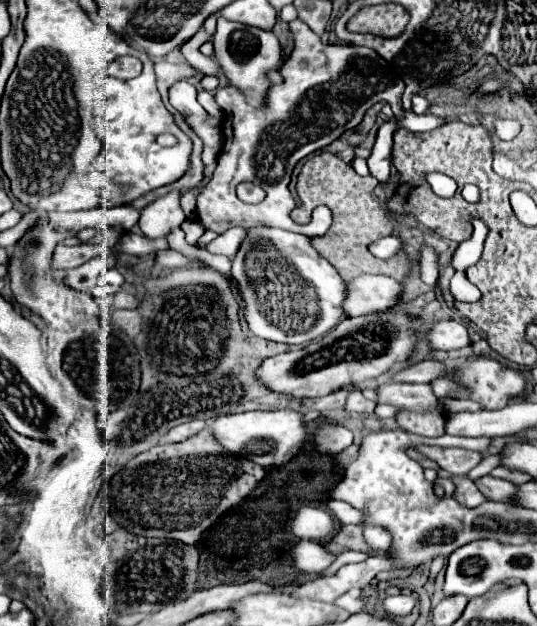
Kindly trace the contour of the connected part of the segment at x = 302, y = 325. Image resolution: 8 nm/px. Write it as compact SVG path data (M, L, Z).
M270 227L248 229L248 237L232 261L230 275L244 301L246 323L258 337L302 345L328 333L344 317L346 283L312 249L306 235Z

